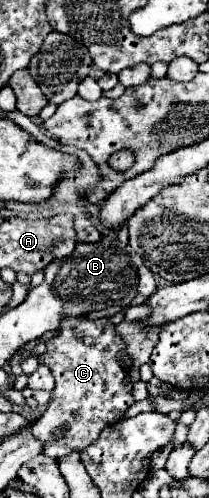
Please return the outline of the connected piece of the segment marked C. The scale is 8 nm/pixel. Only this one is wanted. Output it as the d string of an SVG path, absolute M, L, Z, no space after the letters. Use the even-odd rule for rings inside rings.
M77 315L61 319L57 335L47 341L47 351L37 357L55 377L47 411L33 423L33 437L43 441L43 455L59 459L73 451L83 451L135 403L131 377L119 363L119 355L125 349L127 345L109 317L89 319L87 315ZM55 431L61 431L61 435L53 437Z

